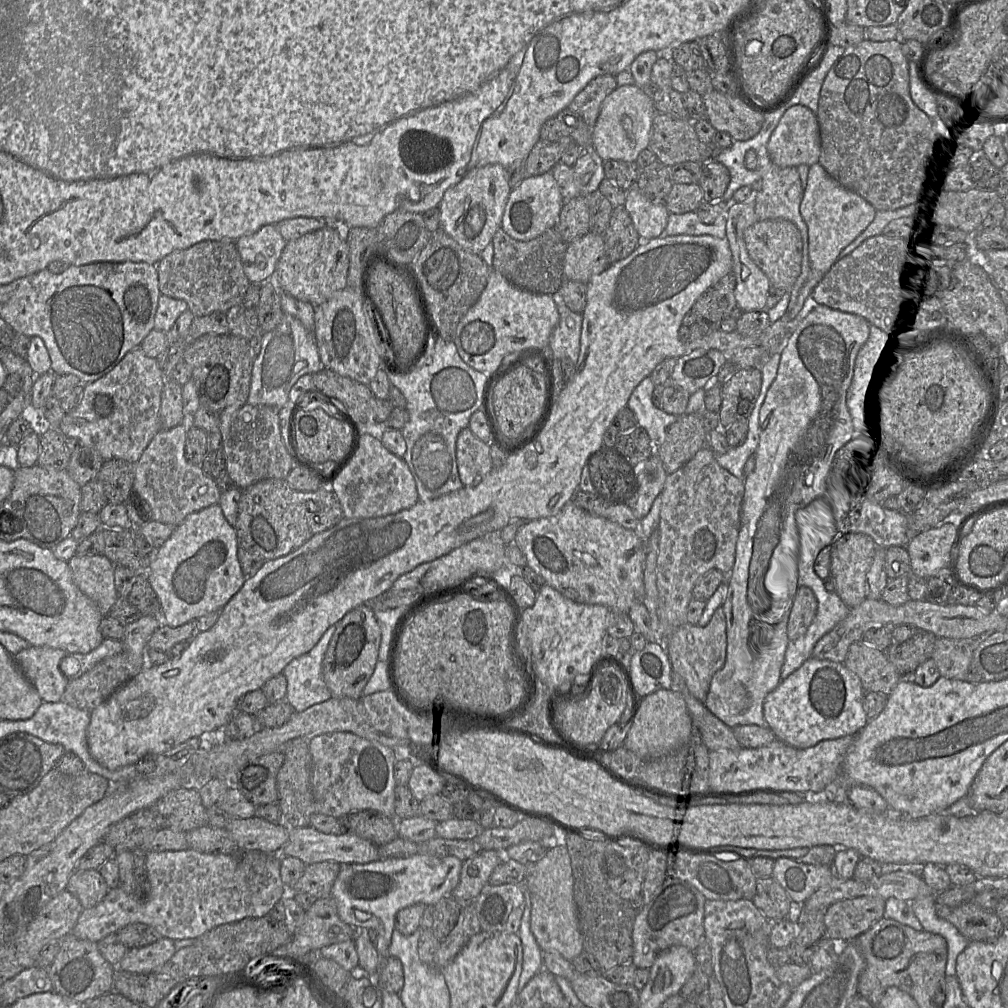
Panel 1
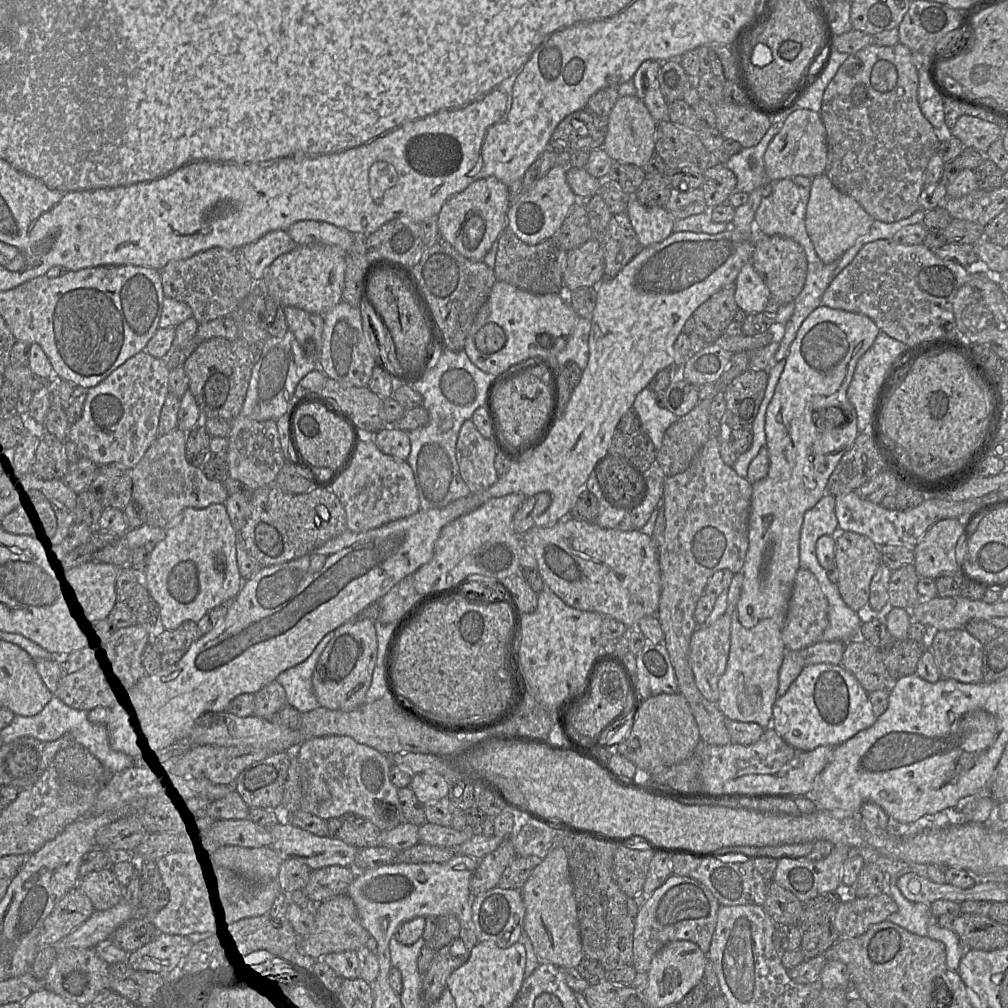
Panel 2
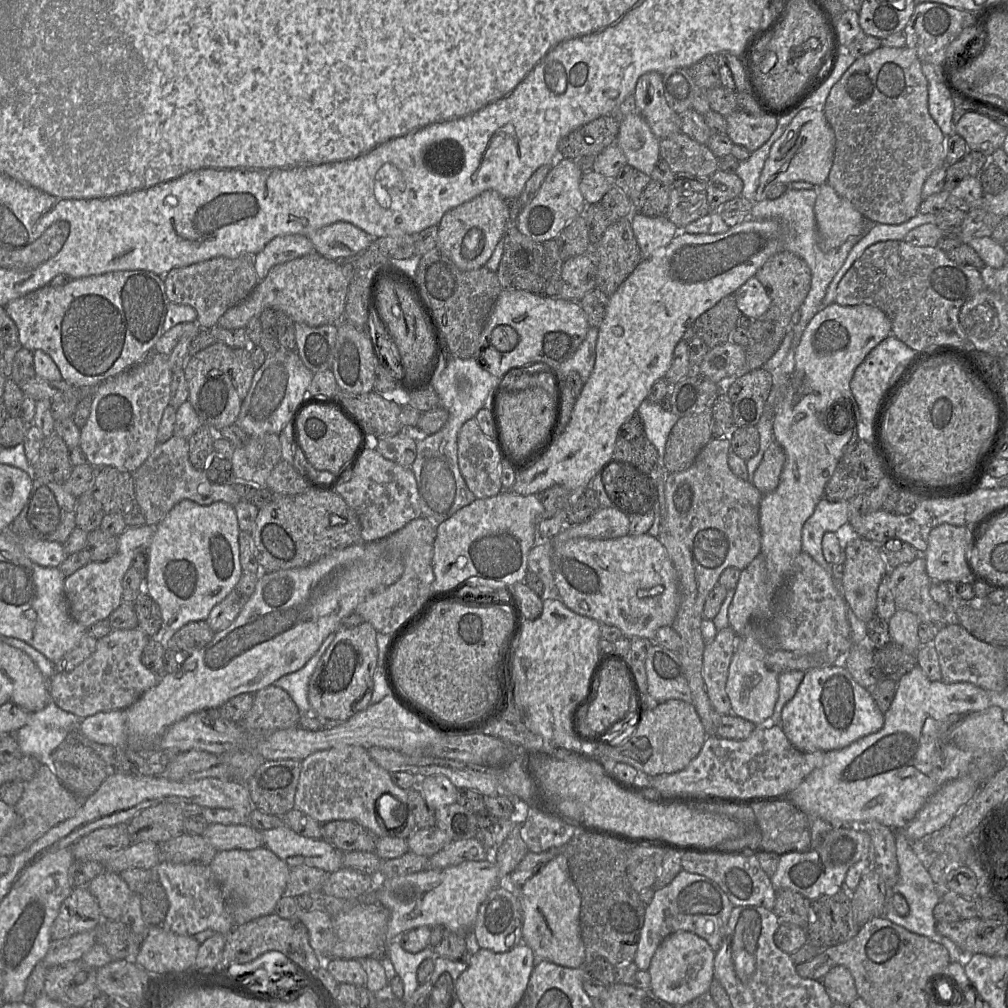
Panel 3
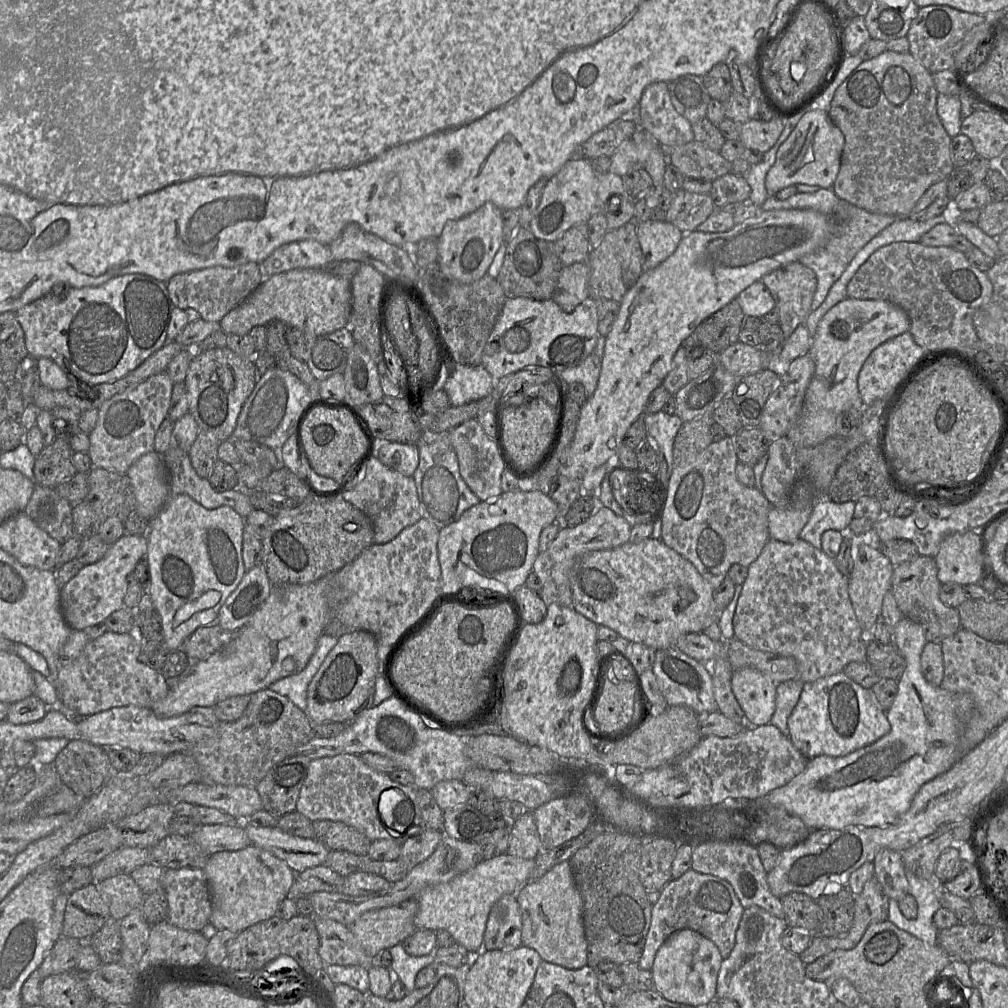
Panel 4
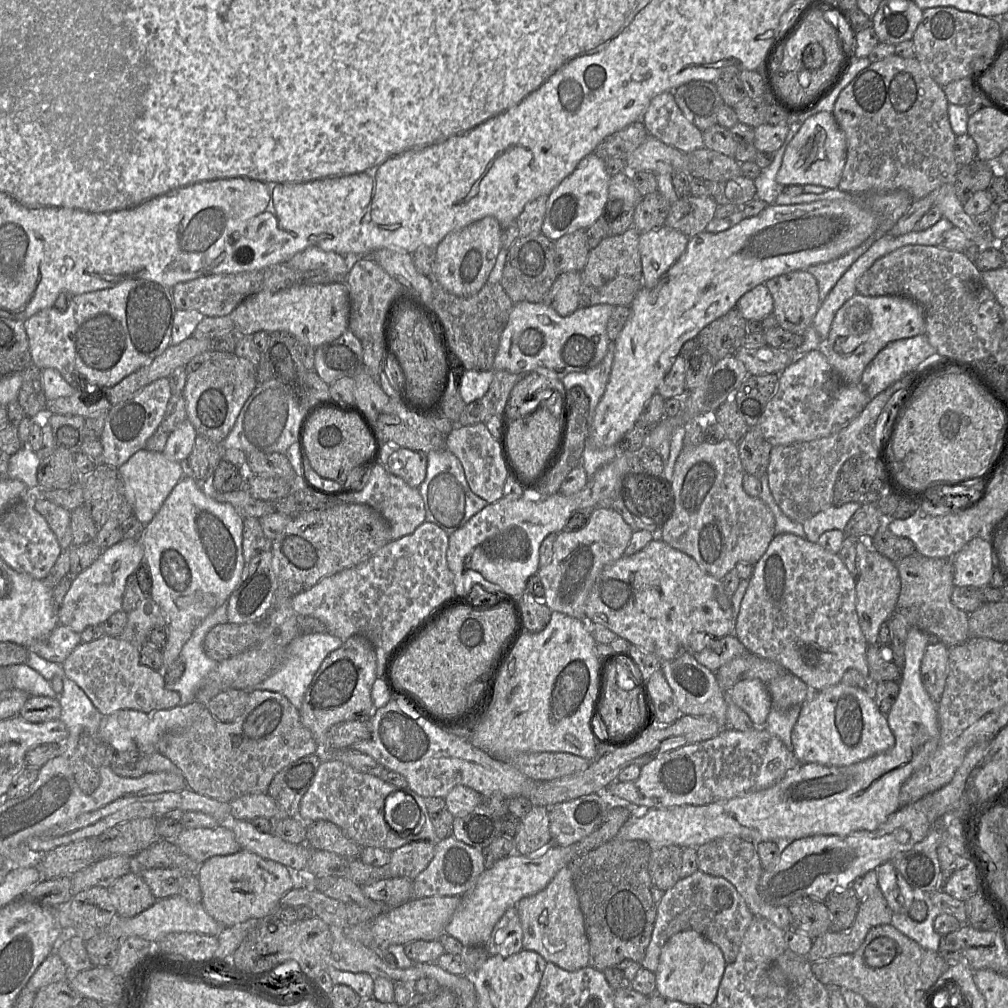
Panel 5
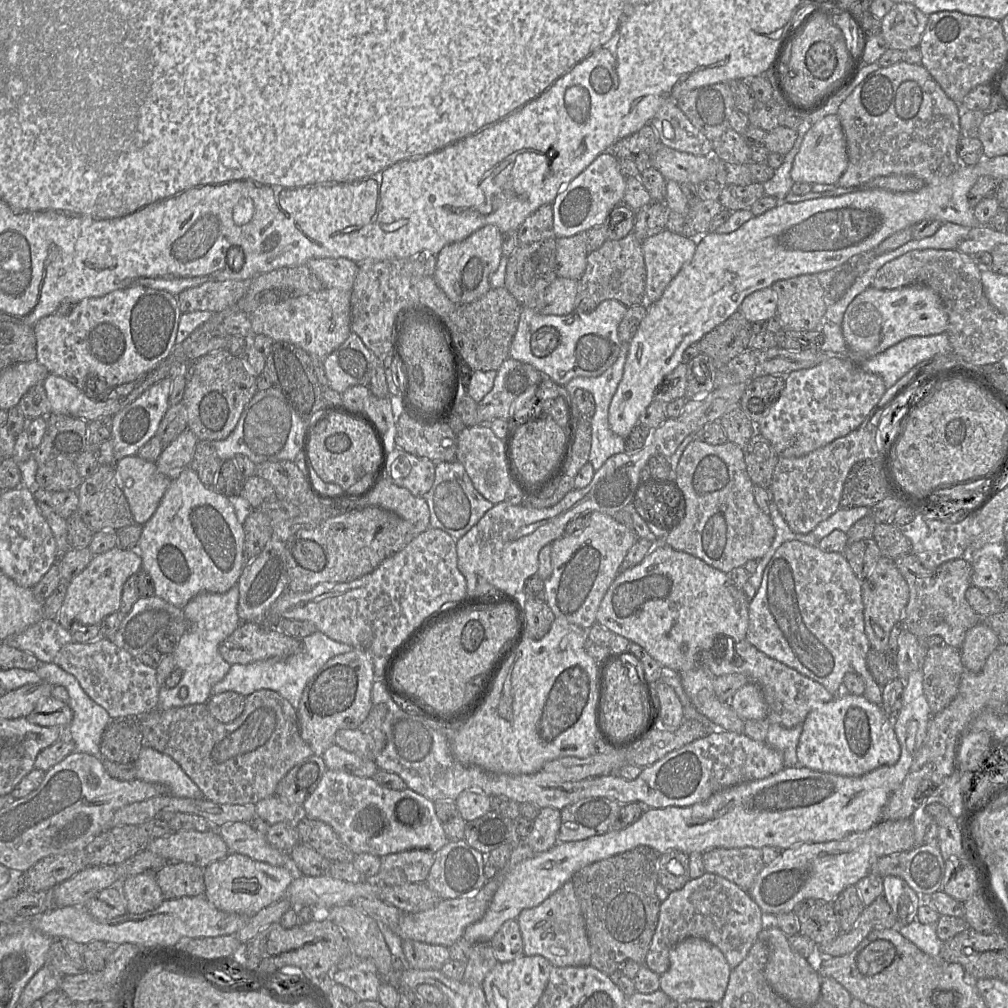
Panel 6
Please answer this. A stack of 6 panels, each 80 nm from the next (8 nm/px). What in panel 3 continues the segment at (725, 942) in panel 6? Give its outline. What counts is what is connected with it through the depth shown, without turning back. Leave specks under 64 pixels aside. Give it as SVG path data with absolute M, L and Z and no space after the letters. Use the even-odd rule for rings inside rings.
M681 870L668 885L660 889L655 889L652 901L646 905L644 924L640 931L633 962L638 970L647 971L650 967L652 957L662 941L671 934L679 931L688 931L696 934L706 940L716 952L726 936L726 926L733 907L734 905L717 883L705 876Z

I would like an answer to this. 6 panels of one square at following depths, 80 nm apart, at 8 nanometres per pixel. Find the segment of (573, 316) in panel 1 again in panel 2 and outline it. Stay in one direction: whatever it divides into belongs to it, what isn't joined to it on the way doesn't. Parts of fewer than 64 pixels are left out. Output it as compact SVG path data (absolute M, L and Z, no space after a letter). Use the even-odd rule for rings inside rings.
M579 317L565 348L556 356L559 368L567 362L573 361L584 370L589 359L589 334L591 319Z

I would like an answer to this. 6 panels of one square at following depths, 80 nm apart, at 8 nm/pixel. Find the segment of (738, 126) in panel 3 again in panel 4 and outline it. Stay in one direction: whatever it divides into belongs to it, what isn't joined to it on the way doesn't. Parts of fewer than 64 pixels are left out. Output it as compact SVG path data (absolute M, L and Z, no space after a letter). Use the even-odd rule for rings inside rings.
M774 117L770 121L751 119L739 125L739 141L750 150L762 153L770 150L784 128L784 120Z

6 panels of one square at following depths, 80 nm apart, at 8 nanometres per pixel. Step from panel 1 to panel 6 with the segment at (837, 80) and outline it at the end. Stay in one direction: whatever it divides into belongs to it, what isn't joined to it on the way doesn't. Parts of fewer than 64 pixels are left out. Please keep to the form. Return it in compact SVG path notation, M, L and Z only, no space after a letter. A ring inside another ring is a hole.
M901 61L888 67L880 67L875 72L869 74L860 82L853 91L844 99L839 106L837 115L841 122L846 142L848 154L848 166L840 179L839 187L852 187L868 182L876 177L889 175L909 175L920 178L925 185L938 184L961 167L961 161L957 154L957 146L961 136L958 104L951 100L940 85L933 79L930 73L922 65L913 65Z

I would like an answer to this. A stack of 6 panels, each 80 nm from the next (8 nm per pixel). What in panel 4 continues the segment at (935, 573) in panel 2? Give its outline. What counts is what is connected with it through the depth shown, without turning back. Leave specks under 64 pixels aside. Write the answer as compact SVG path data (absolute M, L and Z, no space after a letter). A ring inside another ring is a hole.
M979 531L951 533L944 537L934 557L941 583L978 584L987 575L983 538Z

